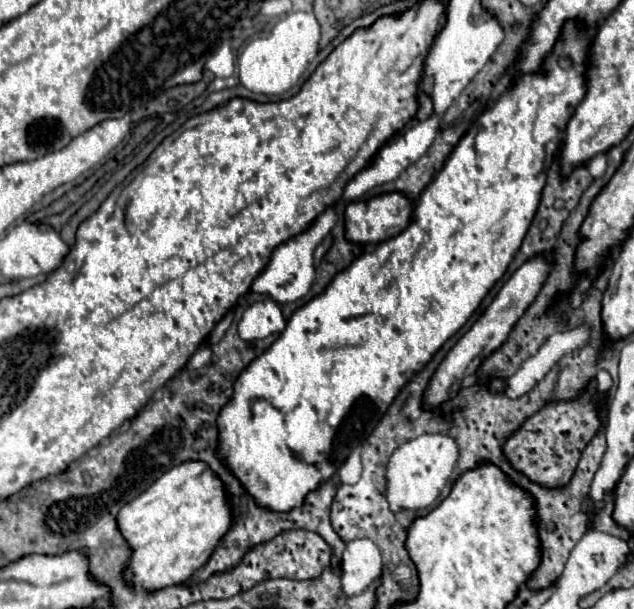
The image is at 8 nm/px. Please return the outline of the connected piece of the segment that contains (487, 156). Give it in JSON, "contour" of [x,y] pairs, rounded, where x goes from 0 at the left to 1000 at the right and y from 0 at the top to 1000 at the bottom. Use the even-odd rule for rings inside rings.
{"contour":[[[894,36],[882,69],[875,72],[872,85],[856,102],[853,118],[822,125],[815,131],[815,138],[803,141],[790,154],[790,161],[781,167],[781,174],[774,181],[768,181],[752,197],[752,204],[743,210],[743,217],[737,217],[724,230],[721,243],[711,250],[711,256],[702,266],[702,273],[696,276],[696,282],[683,292],[683,299],[661,322],[661,328],[651,342],[651,351],[648,351],[648,368],[629,388],[595,401],[585,414],[576,414],[560,430],[554,430],[544,443],[538,443],[525,456],[525,463],[516,470],[516,476],[509,483],[497,486],[481,502],[475,502],[456,522],[453,539],[443,545],[443,552],[412,585],[405,585],[390,604],[383,604],[383,611],[377,614],[377,624],[371,624],[371,631],[368,631],[364,657],[352,667],[352,677],[345,677],[345,736],[339,739],[339,749],[349,755],[349,762],[374,788],[380,788],[386,808],[393,814],[399,814],[399,821],[402,821],[402,828],[409,828],[409,834],[421,834],[427,841],[456,841],[459,834],[478,828],[478,821],[484,818],[481,814],[484,808],[494,808],[503,795],[509,795],[509,788],[519,788],[535,772],[535,765],[547,755],[547,749],[582,719],[588,703],[598,696],[598,690],[604,686],[604,680],[617,667],[620,654],[632,644],[636,631],[642,631],[642,624],[648,624],[648,617],[655,617],[655,611],[661,611],[661,604],[667,604],[686,585],[686,578],[743,522],[743,516],[756,506],[756,499],[768,486],[768,479],[797,450],[806,424],[819,411],[825,388],[828,388],[828,381],[831,381],[831,374],[847,348],[853,312],[860,305],[860,289],[863,289],[866,273],[872,269],[875,250],[882,246],[882,240],[888,233],[891,207],[894,207],[897,194],[904,190],[910,171],[923,158],[923,125],[920,122],[923,122],[929,72],[932,72],[932,66],[926,62],[926,56],[920,53],[920,46],[913,39]],[[885,95],[901,95],[901,112],[885,112],[882,108]]]}

